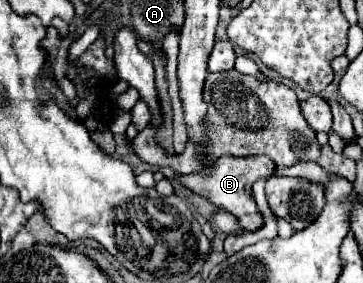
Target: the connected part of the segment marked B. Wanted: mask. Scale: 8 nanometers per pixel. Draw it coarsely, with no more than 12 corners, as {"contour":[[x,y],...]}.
{"contour":[[220,156],[206,174],[176,182],[232,212],[242,228],[264,224],[252,184],[274,170],[268,156]]}

